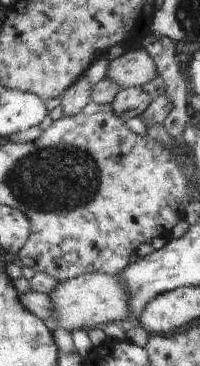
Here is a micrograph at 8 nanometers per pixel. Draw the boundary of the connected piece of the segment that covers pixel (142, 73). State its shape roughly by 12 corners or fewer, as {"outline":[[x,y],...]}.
{"outline":[[142,45],[110,60],[107,77],[139,87],[159,76]]}

